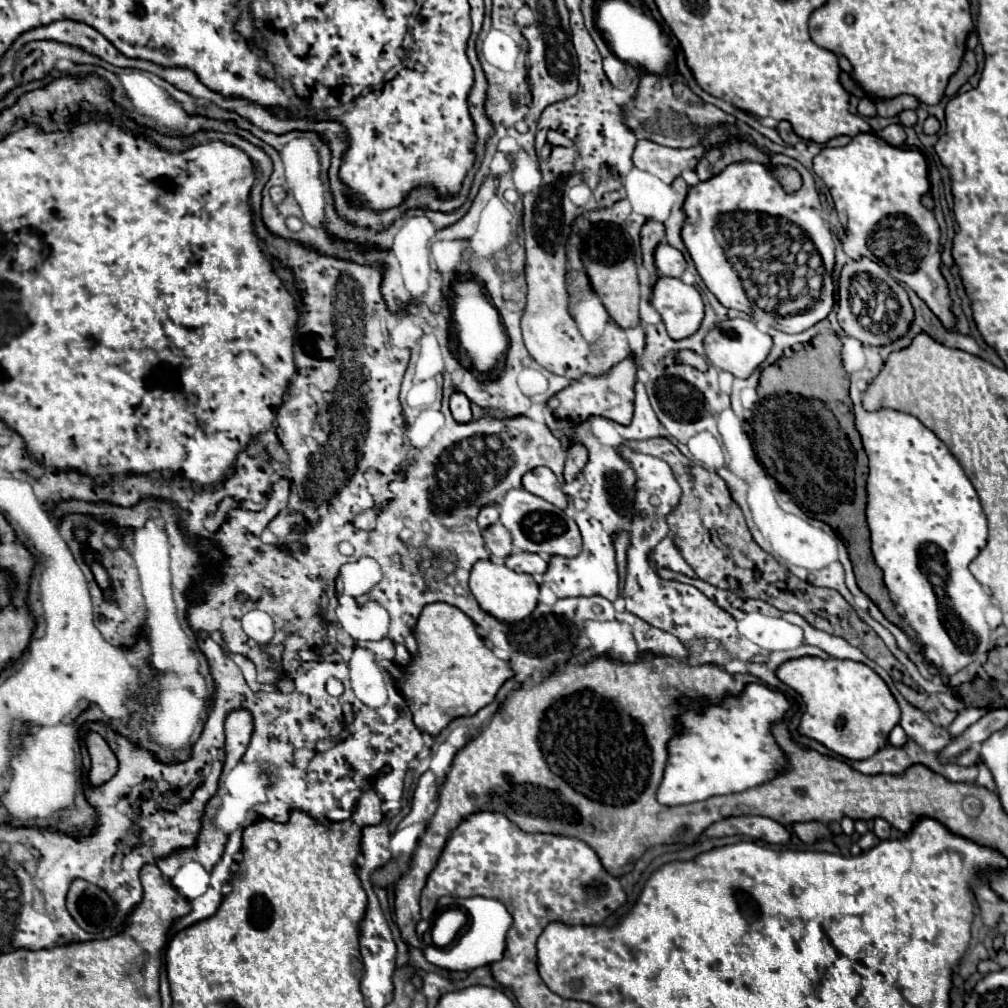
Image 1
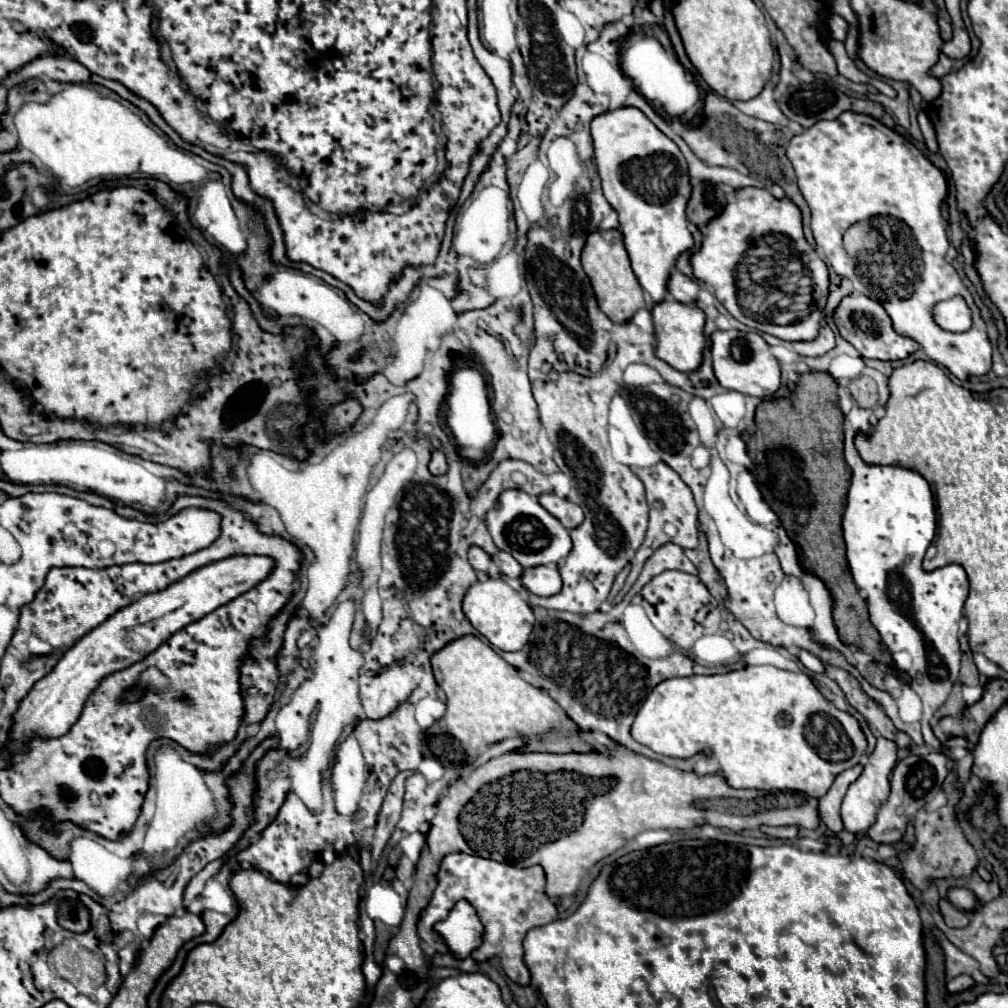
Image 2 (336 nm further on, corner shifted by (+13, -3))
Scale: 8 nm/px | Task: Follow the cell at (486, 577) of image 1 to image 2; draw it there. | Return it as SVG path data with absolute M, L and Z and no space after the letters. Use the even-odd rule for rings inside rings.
M485 579L485 581L477 581L473 583L465 597L463 597L463 613L467 615L467 619L473 623L473 627L487 637L487 641L503 651L519 651L527 641L529 641L529 633L533 631L533 609L529 607L529 603L525 603L519 593L507 585L503 579Z

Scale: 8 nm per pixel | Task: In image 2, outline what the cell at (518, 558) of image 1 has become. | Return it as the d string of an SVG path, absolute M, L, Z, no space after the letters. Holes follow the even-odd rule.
M537 565L525 569L521 575L521 583L525 589L541 597L555 595L561 589L561 577L555 565Z

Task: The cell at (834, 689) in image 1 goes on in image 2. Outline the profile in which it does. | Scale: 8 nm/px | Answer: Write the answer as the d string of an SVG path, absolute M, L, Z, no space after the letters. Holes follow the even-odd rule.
M747 665L739 671L711 677L667 679L651 691L637 711L631 735L667 757L691 757L699 751L715 755L727 783L735 789L791 789L811 797L823 797L835 777L857 765L867 753L867 739L855 717L829 703L803 671L783 671L773 665Z

